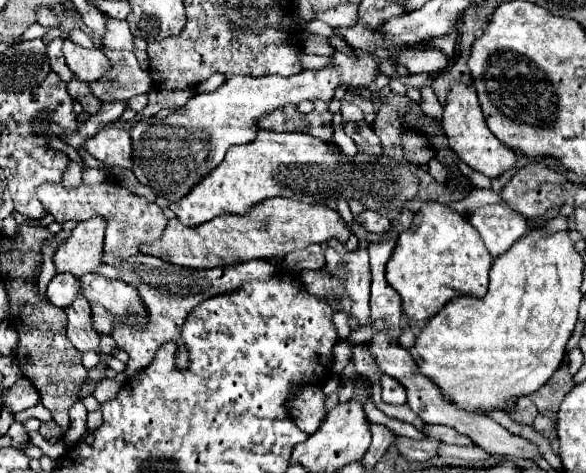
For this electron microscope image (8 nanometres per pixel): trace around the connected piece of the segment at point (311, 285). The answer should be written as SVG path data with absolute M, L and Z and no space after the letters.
M333 247L325 249L325 273L323 271L309 271L303 279L307 281L307 291L315 291L315 295L335 295L335 291L345 291L343 293L343 311L349 313L359 321L359 325L371 325L369 319L369 287L371 287L371 269L369 269L369 255L367 249L357 247L355 251L347 253L337 253Z

